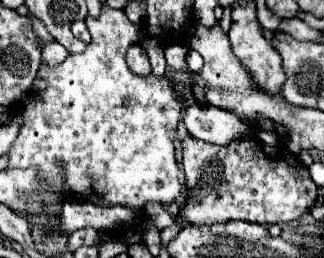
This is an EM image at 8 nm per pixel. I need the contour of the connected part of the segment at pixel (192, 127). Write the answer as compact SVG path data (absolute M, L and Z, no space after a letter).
M197 103L187 107L183 125L193 137L203 139L207 143L217 143L217 145L227 145L233 139L247 135L251 129L247 127L247 123L243 123L243 119L239 119L237 115L231 115L229 111L223 111L211 105L199 107Z

